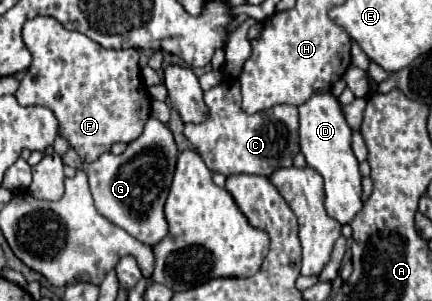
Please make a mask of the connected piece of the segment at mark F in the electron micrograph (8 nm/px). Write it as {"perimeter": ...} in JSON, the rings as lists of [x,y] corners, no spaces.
{"perimeter":[[[34,17],[24,23],[24,43],[32,53],[32,65],[20,81],[16,99],[20,105],[40,105],[50,109],[58,119],[60,135],[80,155],[82,161],[96,161],[102,153],[110,151],[114,143],[130,143],[140,137],[146,119],[150,117],[150,95],[140,77],[136,49],[104,49],[96,41],[78,31],[64,29],[54,17]]]}

